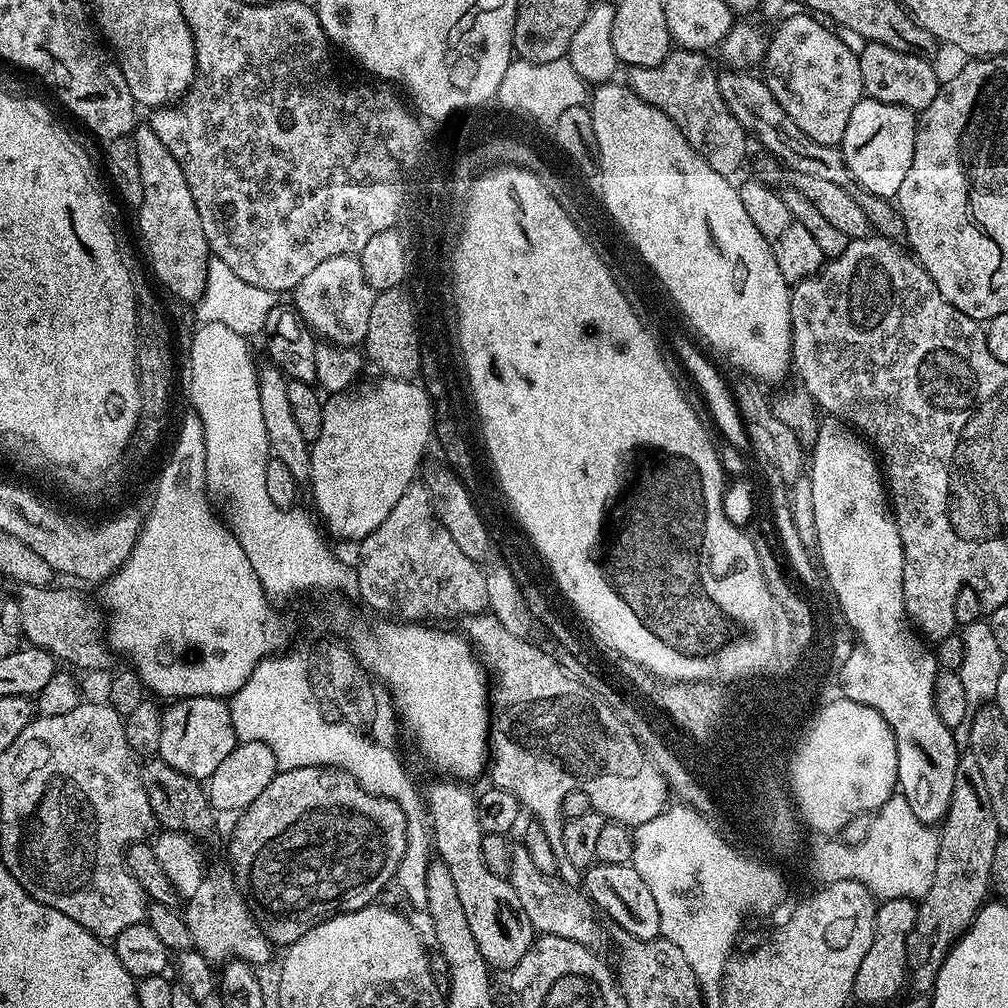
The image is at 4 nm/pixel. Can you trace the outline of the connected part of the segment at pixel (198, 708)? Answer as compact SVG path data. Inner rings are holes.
M185 696L169 704L172 705L165 707L160 717L159 759L195 780L207 781L238 743L234 722L230 722L228 700L218 696Z

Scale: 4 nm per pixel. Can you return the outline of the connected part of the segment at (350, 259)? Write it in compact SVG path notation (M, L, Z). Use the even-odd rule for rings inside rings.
M355 255L326 258L311 274L306 274L294 290L294 307L317 337L346 348L363 345L366 326L370 326L370 306L376 292L367 284L366 275Z

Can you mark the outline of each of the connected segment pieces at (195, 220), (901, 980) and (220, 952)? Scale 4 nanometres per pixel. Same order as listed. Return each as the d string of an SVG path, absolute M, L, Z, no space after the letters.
M137 123L130 138L134 142L134 154L138 154L138 170L142 174L143 196L136 210L138 228L152 262L152 270L172 295L195 303L205 290L210 253L198 208L186 183L186 174L182 174L182 166L178 166L170 150L166 150L162 138L154 134L151 123Z
M890 898L877 903L874 938L854 978L852 990L855 999L860 999L864 1004L888 1004L903 988L906 988L910 980L906 942L910 938L910 930L914 930L916 925L917 907L917 901L906 898Z
M231 867L216 868L213 872L211 869L205 875L202 886L198 886L197 892L187 897L182 915L190 930L192 948L213 966L223 965L233 955L232 948L236 948L235 955L239 959L246 960L253 966L266 963L268 955L274 951L272 941L266 938L266 934L260 929L260 923L252 917L248 903L244 901L244 895L240 892L236 879L232 877Z

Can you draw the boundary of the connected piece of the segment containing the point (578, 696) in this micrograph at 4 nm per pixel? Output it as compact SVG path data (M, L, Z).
M477 614L467 617L463 624L463 635L467 637L469 644L478 653L480 663L483 664L485 673L490 677L488 747L490 749L490 772L492 768L491 783L502 790L510 790L510 794L514 794L514 798L518 798L520 807L525 813L533 812L536 815L533 816L535 823L542 826L542 830L546 833L546 838L550 838L554 842L559 841L560 832L564 829L566 819L564 815L564 799L566 794L570 794L574 790L582 790L582 794L586 794L586 798L590 798L593 809L604 815L605 821L608 822L635 826L642 822L650 822L650 818L654 818L658 813L664 811L670 800L668 783L666 783L659 770L648 761L648 755L644 753L642 746L634 738L634 734L630 734L630 730L622 722L622 718L616 716L616 710L606 706L601 700L597 700L590 690L586 690L586 686L582 686L582 682L578 682L560 665L551 651L543 652L538 645L531 644L531 639L510 634L510 630L506 630L506 626L502 626L502 622L498 622L496 616Z

